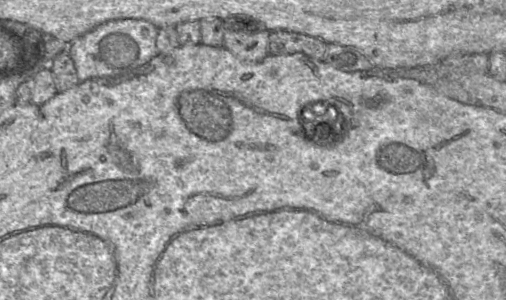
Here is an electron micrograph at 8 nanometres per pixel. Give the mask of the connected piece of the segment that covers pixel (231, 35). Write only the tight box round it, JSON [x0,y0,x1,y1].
[224,17,270,63]

